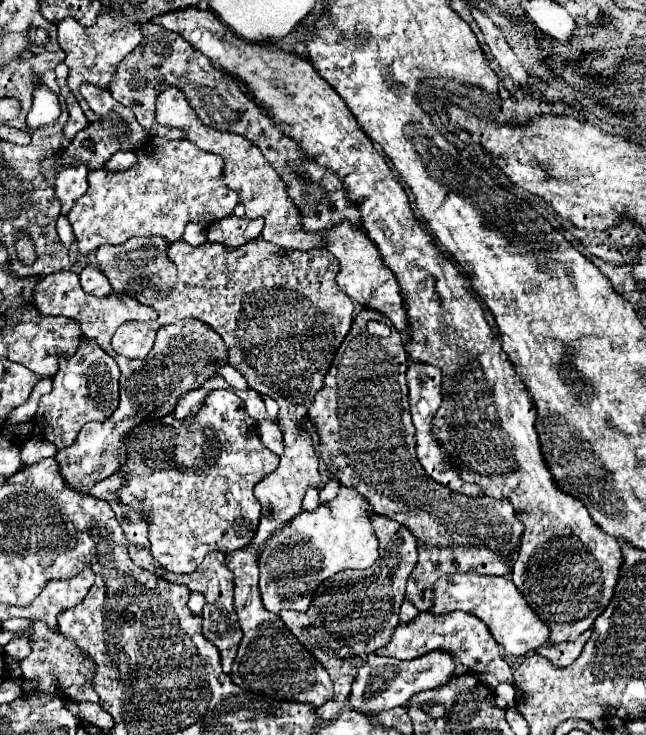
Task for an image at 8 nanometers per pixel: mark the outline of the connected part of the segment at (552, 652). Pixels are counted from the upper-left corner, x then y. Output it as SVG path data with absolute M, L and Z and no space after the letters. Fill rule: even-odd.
M590 630L584 632L576 642L562 642L562 644L544 646L544 648L538 650L538 654L544 656L544 658L548 658L554 666L566 668L566 666L570 666L580 656L580 652L582 652L584 644L588 642L588 638L590 638Z

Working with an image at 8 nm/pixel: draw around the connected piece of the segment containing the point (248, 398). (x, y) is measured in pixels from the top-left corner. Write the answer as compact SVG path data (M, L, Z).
M234 390L234 392L236 392L238 396L241 396L241 399L245 404L245 410L251 418L257 422L268 418L266 408L264 408L264 402L260 402L260 398L258 398L258 394L256 394L254 390L244 390L244 392Z

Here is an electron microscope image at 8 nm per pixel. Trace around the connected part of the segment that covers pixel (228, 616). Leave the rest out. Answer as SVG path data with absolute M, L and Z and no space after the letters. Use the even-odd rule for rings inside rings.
M222 552L208 554L208 556L204 558L202 566L196 568L196 572L192 572L192 574L170 574L170 572L168 572L168 576L164 576L164 580L176 582L176 584L184 584L184 586L188 586L192 592L200 592L200 594L206 598L202 630L204 630L204 636L220 650L222 668L224 668L226 674L230 674L230 672L232 672L232 662L234 662L234 658L236 658L238 644L240 644L240 640L242 640L242 630L240 630L240 624L238 624L236 610L234 610L234 606L232 606L234 580L232 580L232 572L230 572L228 566L226 566L226 554L222 554Z

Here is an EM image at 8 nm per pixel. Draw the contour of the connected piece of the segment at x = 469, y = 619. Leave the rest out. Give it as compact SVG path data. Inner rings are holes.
M460 610L448 612L448 614L420 612L408 624L398 624L394 634L392 634L392 640L386 646L378 648L374 654L376 656L392 656L398 660L414 660L414 658L420 658L420 656L434 652L434 650L442 650L442 652L452 654L468 670L472 670L476 674L490 672L490 674L496 674L500 682L512 684L512 668L508 666L506 660L500 658L498 642L488 632L488 626L480 618L470 616L466 612L460 612Z

